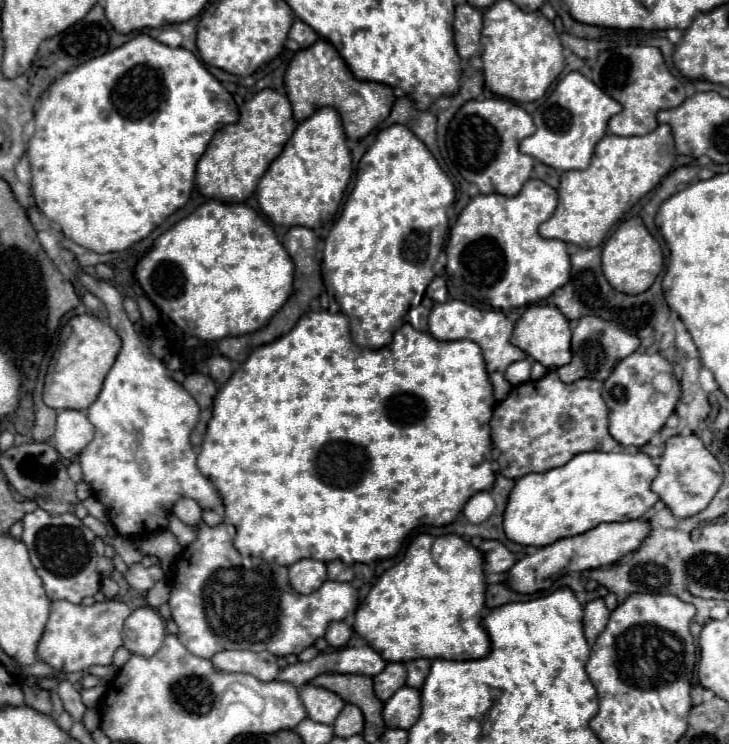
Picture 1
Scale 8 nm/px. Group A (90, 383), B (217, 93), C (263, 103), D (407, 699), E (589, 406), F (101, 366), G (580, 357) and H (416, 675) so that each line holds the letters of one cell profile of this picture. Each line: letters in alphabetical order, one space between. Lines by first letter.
A F
B
C
D
E
G
H

